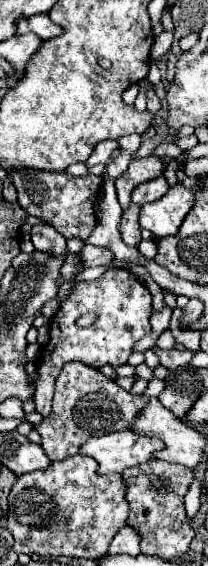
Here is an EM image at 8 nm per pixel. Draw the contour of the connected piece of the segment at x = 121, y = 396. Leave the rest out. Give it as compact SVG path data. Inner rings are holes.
M69 362L63 366L57 378L51 414L35 424L33 430L41 434L41 448L45 450L49 460L63 460L75 456L79 452L79 446L89 436L103 436L129 428L147 400L147 396L137 396L123 390L115 380L107 378L97 368L89 368L81 362Z

